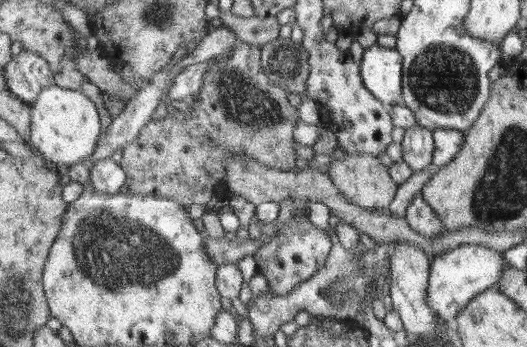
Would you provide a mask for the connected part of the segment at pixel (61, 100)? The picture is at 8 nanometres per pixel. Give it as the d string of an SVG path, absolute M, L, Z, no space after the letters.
M44 87L32 104L32 133L29 145L51 166L62 169L85 160L97 151L103 132L103 123L97 105L87 92L61 87Z

